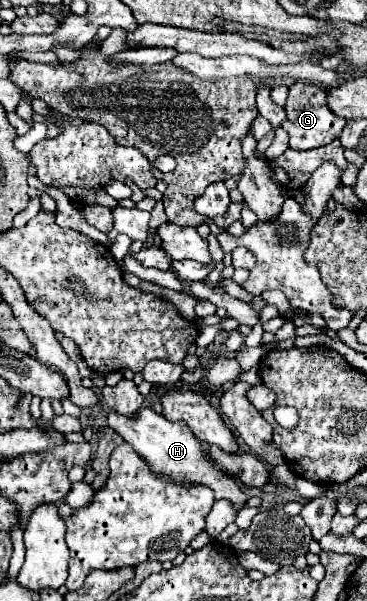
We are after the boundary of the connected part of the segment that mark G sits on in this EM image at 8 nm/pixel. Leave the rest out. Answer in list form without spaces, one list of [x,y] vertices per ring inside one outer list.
[[[301,81],[293,83],[289,87],[289,97],[287,97],[287,103],[283,109],[287,113],[287,119],[281,123],[281,129],[285,129],[289,135],[289,147],[297,149],[297,151],[317,149],[317,147],[331,143],[333,139],[337,139],[341,135],[341,129],[347,123],[345,119],[341,119],[339,115],[333,115],[333,111],[329,111],[327,89],[321,89],[313,83],[301,83]]]

